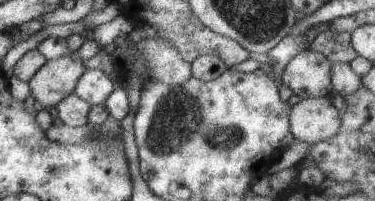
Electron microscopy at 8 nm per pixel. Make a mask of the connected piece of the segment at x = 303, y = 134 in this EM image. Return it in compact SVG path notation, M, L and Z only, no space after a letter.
M328 97L301 99L289 111L289 132L295 141L315 144L339 130L339 112Z

